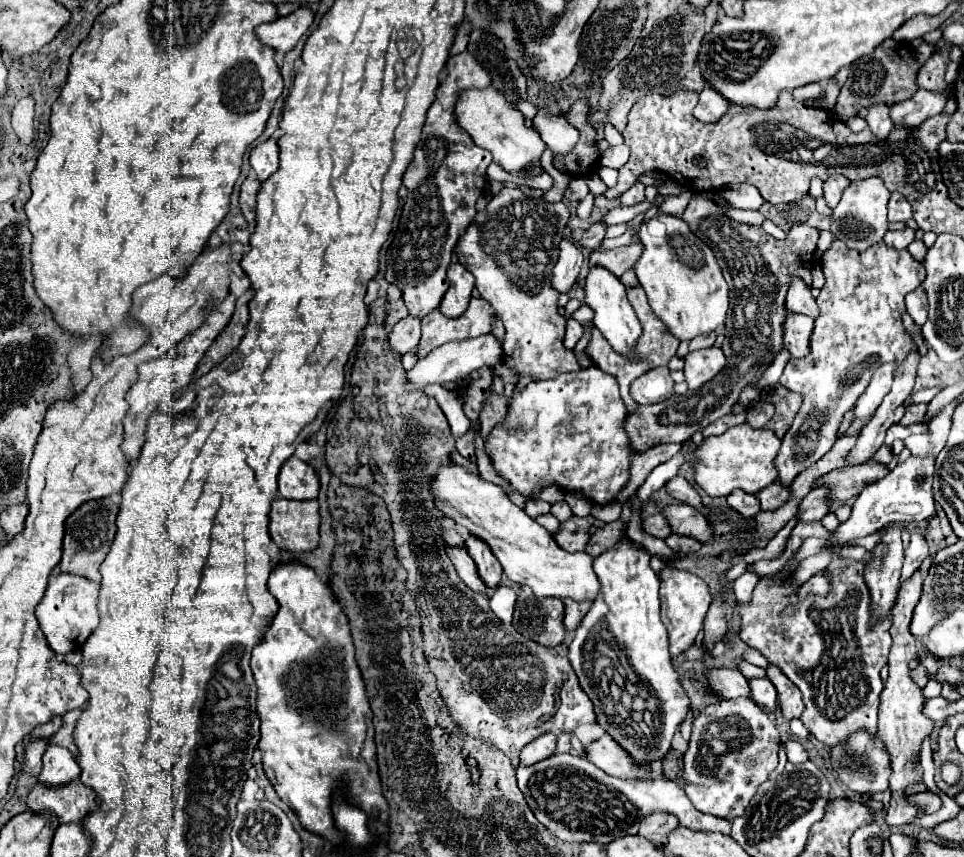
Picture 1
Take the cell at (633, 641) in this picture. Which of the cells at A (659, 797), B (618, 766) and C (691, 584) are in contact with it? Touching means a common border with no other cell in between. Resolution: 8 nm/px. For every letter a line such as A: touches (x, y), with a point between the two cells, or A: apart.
A: touches (655, 760)
B: touches (625, 751)
C: touches (663, 621)

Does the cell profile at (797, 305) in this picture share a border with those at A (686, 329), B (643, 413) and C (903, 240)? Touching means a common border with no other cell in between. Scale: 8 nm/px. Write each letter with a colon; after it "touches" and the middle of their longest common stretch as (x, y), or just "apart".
A: apart
B: touches (789, 287)
C: apart

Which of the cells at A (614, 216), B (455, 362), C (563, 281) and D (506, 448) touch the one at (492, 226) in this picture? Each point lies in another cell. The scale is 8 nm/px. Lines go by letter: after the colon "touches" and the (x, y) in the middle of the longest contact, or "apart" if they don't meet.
A: apart
B: touches (502, 352)
C: touches (555, 265)
D: touches (556, 376)

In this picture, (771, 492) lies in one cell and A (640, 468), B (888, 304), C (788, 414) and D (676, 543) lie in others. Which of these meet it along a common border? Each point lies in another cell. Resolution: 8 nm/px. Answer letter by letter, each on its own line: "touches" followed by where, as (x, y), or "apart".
A: apart
B: touches (782, 485)
C: apart
D: apart

